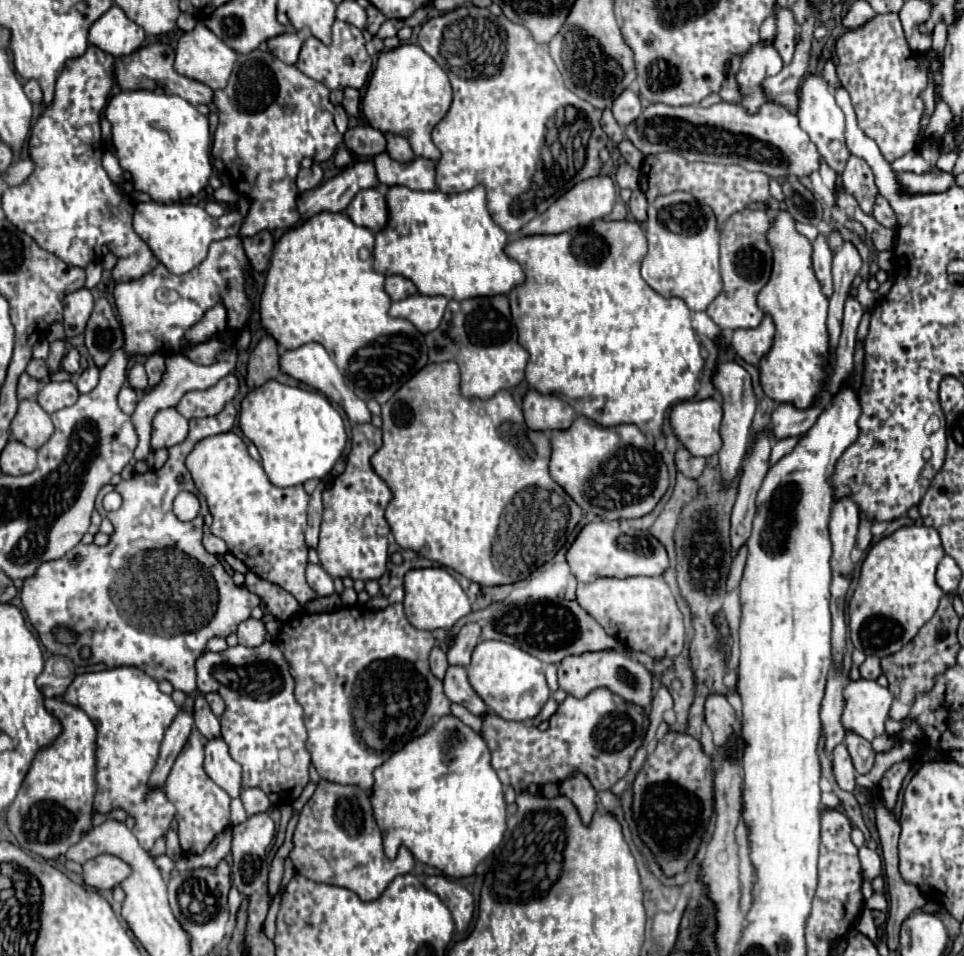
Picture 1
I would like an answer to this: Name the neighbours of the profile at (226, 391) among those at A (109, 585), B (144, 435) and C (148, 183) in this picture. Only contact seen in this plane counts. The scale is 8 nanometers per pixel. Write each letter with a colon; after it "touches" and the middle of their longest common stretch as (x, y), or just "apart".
A: touches (211, 415)
B: touches (201, 389)
C: apart

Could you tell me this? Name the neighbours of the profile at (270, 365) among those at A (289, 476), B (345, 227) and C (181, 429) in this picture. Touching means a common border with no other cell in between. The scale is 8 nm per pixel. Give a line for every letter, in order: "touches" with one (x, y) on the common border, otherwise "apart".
A: touches (267, 382)
B: touches (272, 338)
C: apart

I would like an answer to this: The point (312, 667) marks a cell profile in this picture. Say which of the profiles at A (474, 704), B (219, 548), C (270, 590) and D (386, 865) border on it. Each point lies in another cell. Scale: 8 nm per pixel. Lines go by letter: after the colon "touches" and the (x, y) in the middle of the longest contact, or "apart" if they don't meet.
A: touches (445, 694)
B: apart
C: touches (291, 616)
D: touches (345, 784)

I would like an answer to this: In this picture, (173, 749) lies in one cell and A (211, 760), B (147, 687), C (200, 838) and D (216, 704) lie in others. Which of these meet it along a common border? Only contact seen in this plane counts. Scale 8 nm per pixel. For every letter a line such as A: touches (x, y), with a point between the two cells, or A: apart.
A: apart
B: touches (158, 754)
C: touches (176, 758)
D: apart

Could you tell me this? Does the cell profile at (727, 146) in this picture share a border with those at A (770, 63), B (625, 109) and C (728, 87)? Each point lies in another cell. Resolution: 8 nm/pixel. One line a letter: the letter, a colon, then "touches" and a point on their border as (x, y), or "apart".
A: touches (746, 109)
B: touches (634, 120)
C: touches (729, 101)

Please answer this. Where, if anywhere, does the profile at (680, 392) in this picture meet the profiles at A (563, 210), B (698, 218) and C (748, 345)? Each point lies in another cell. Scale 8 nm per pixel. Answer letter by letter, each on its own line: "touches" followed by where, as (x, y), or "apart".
A: touches (561, 232)
B: touches (656, 291)
C: apart

